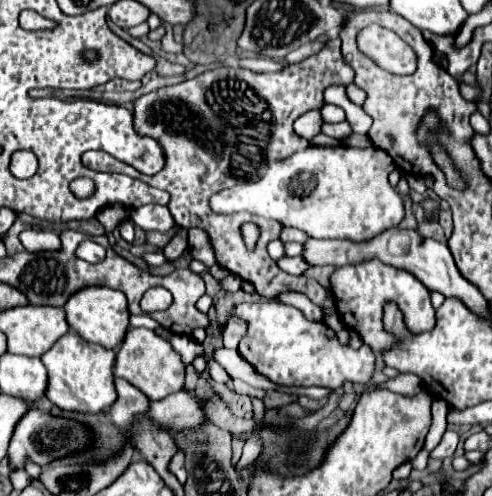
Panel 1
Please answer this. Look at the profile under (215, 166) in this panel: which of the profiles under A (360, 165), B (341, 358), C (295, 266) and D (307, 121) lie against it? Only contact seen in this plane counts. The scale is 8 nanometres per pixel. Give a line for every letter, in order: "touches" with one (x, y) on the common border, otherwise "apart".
A: touches (239, 211)
B: touches (268, 300)
C: touches (286, 271)
D: touches (298, 118)

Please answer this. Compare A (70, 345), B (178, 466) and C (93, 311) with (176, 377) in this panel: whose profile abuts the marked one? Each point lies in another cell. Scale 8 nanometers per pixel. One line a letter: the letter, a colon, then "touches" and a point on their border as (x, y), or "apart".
A: touches (114, 364)
B: apart
C: touches (123, 339)

